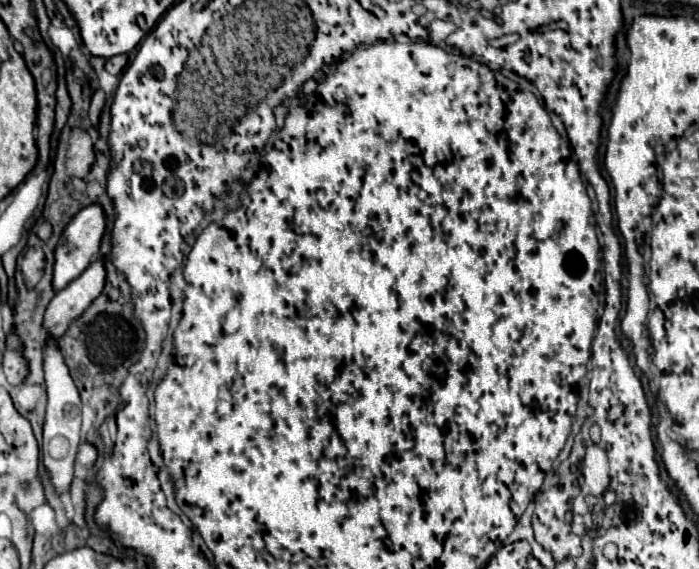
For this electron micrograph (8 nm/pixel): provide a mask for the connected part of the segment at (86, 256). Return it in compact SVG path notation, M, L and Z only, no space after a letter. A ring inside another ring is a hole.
M90 205L72 217L72 221L62 231L60 241L54 249L54 277L52 277L54 291L64 289L70 281L74 281L90 265L92 255L98 255L104 229L106 229L106 223L104 223L104 215L102 215L100 205Z

